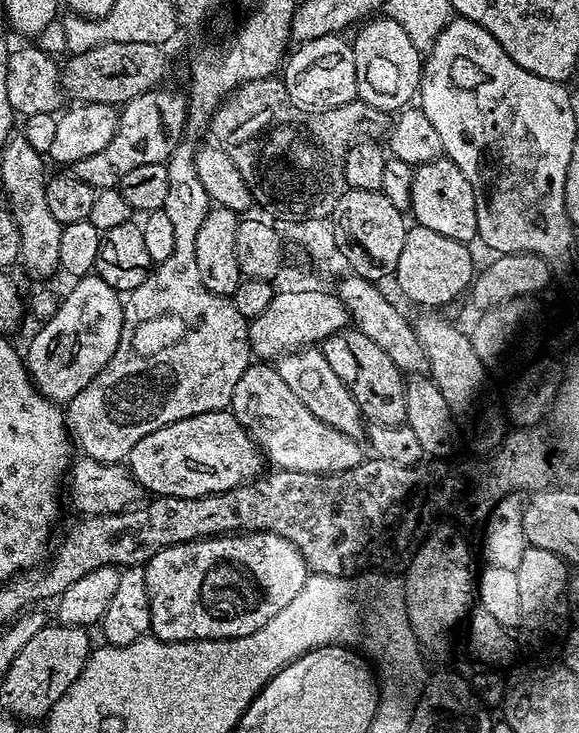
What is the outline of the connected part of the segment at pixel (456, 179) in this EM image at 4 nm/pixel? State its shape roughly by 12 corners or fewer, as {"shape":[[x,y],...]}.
{"shape":[[450,159],[413,171],[419,227],[477,239],[476,189]]}

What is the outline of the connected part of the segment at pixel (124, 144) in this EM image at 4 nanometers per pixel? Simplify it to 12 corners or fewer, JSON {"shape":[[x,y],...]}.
{"shape":[[155,88],[121,109],[116,134],[73,172],[97,190],[165,163],[187,101]]}

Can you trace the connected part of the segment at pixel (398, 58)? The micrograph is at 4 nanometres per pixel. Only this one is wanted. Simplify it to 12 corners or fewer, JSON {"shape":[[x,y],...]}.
{"shape":[[361,23],[356,95],[395,114],[417,95],[422,52],[401,24]]}

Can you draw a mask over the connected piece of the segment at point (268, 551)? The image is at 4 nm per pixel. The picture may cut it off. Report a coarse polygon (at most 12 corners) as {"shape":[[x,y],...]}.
{"shape":[[225,534],[143,565],[151,635],[254,634],[310,575],[294,542]]}

